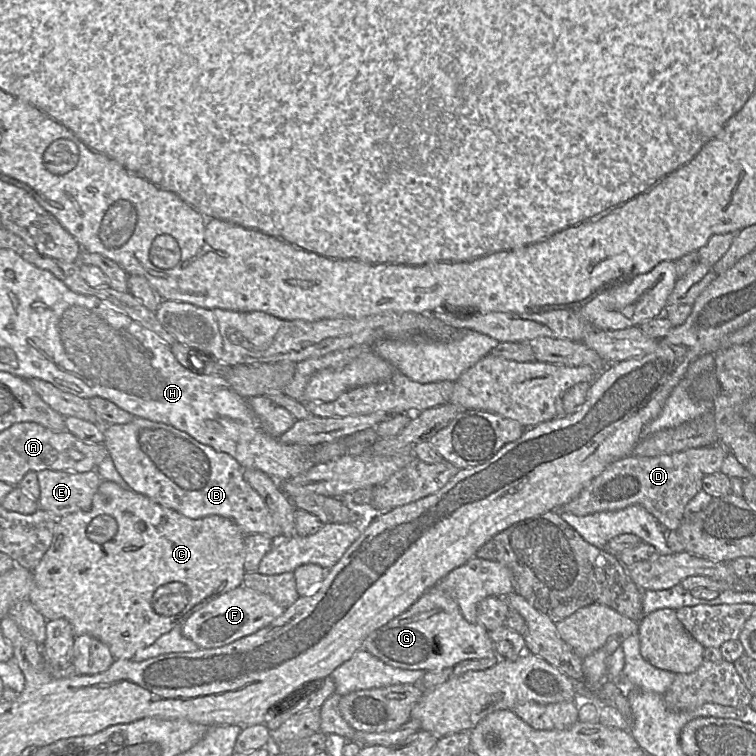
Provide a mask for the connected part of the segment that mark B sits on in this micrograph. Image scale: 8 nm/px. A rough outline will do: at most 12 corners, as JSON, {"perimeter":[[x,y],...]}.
{"perimeter":[[135,417],[102,427],[133,492],[281,538],[230,455]]}

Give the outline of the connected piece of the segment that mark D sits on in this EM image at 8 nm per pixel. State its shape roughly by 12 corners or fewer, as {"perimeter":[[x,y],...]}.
{"perimeter":[[719,443],[610,464],[558,512],[639,504],[676,530]]}

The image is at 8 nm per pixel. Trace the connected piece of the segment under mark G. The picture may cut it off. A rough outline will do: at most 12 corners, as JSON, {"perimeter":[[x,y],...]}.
{"perimeter":[[440,582],[370,633],[392,667],[439,672],[495,654]]}

